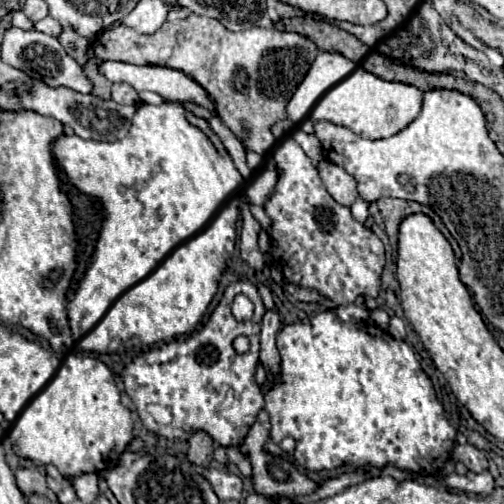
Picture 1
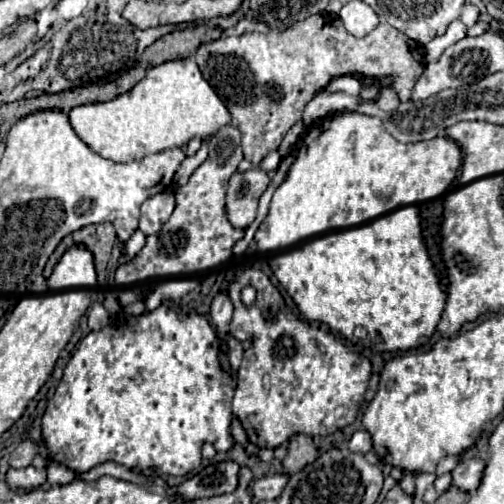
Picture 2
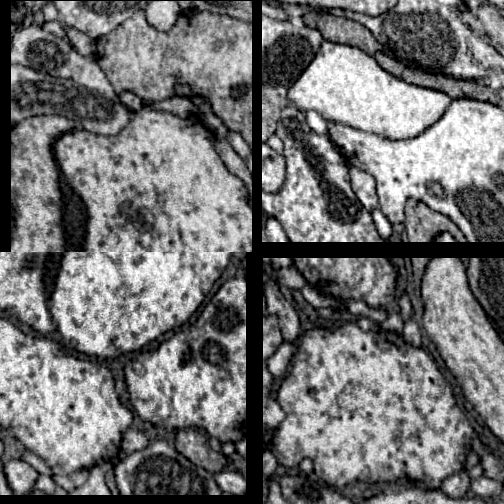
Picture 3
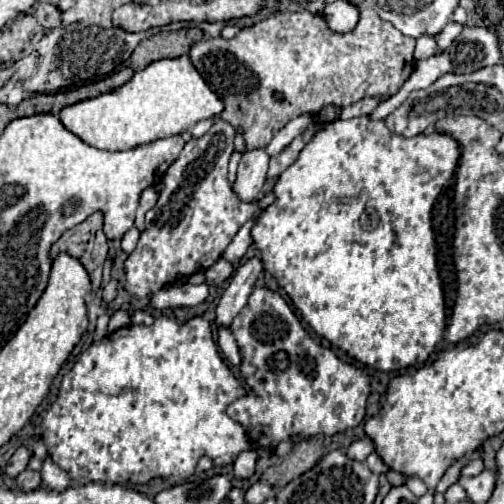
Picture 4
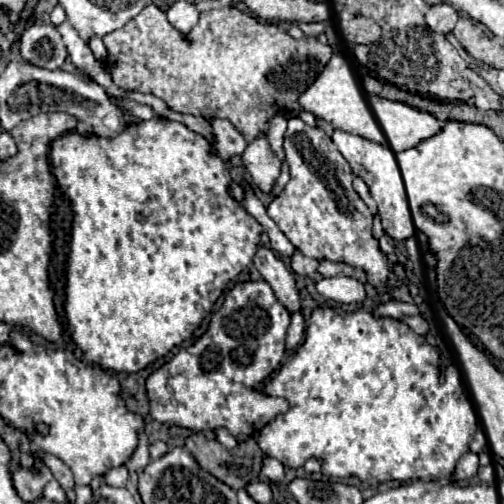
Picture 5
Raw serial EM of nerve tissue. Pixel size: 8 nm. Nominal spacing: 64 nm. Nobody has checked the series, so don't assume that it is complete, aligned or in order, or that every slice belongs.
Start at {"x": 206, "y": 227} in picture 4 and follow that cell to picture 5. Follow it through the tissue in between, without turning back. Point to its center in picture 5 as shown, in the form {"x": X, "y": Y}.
{"x": 323, "y": 215}

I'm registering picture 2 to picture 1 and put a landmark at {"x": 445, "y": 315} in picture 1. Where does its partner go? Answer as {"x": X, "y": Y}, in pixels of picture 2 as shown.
{"x": 48, "y": 305}

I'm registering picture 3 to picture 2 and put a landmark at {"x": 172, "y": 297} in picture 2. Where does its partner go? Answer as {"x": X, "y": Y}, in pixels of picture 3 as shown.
{"x": 338, "y": 316}

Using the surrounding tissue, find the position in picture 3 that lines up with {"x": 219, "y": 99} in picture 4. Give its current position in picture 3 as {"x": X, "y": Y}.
{"x": 293, "y": 88}

